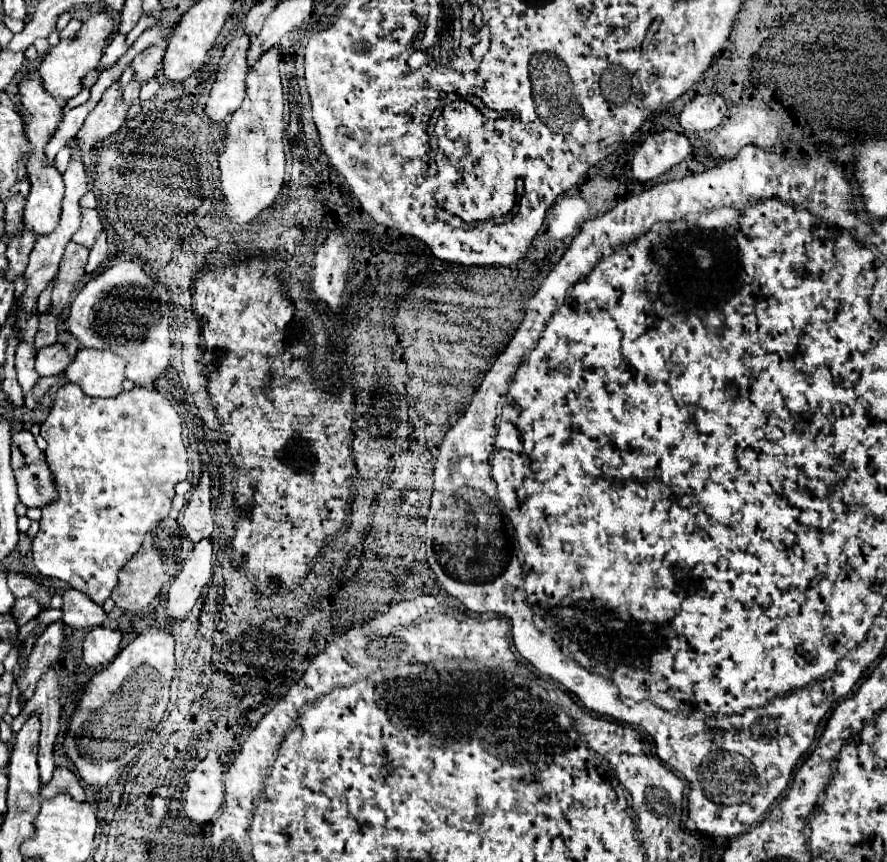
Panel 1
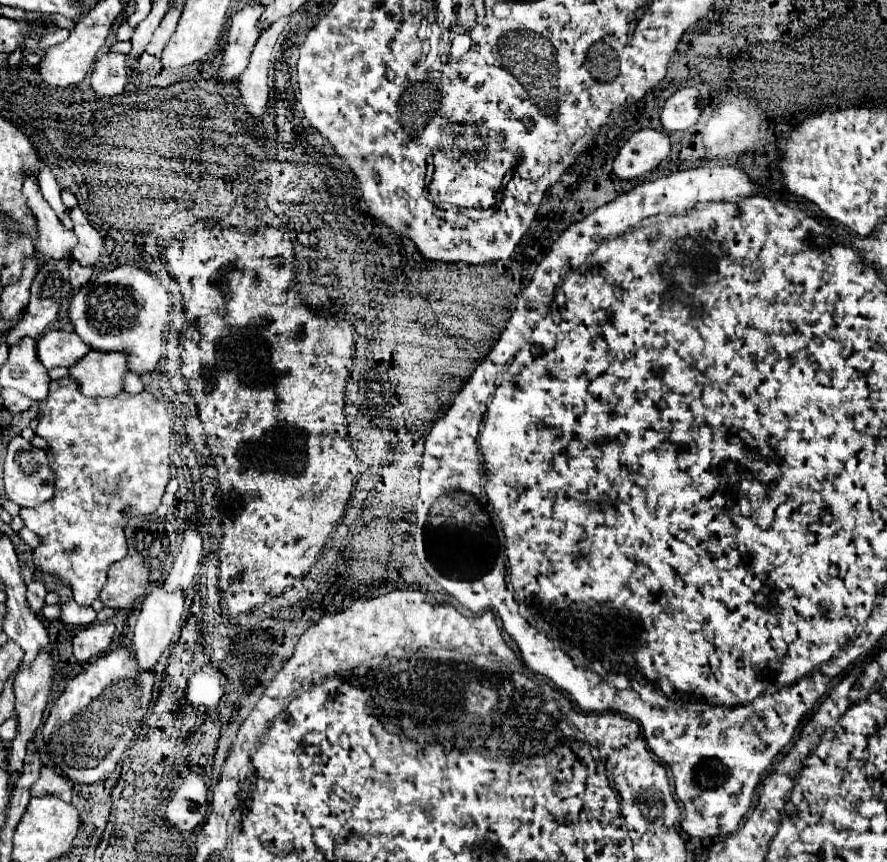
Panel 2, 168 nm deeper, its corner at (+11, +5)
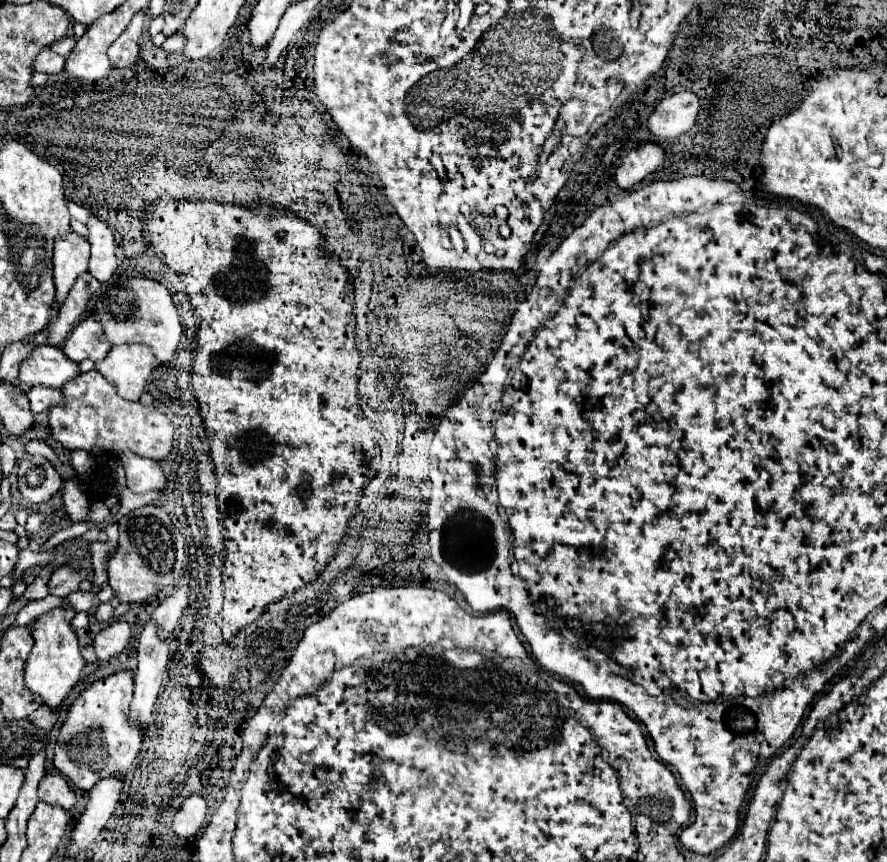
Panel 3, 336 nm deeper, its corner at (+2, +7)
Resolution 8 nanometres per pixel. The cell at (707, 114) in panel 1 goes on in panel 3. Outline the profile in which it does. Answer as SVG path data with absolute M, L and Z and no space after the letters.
M692 91L676 93L658 103L658 107L648 119L648 127L656 137L662 137L662 139L680 137L692 129L700 109L702 109L702 103L696 93Z

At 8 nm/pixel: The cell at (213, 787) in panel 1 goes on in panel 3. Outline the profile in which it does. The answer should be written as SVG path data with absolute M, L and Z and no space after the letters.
M200 793L190 795L190 801L184 801L182 807L174 815L174 831L178 837L190 839L206 825L206 803L198 803L204 799Z

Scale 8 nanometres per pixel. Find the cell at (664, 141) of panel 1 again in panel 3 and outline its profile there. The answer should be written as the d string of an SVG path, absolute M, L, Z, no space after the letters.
M642 143L640 147L632 149L620 167L616 169L616 183L622 189L630 189L638 185L646 175L654 173L666 159L666 151L658 143Z

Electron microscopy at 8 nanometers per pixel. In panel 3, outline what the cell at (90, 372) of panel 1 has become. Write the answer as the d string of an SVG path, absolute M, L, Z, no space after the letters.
M120 345L96 363L96 371L114 383L120 397L136 401L156 365L154 353L146 345Z

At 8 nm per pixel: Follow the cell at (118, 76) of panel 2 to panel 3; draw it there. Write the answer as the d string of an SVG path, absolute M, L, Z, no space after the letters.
M147 9L136 13L120 39L114 41L114 45L108 49L114 69L128 69L138 61L138 37L142 34L146 13Z

